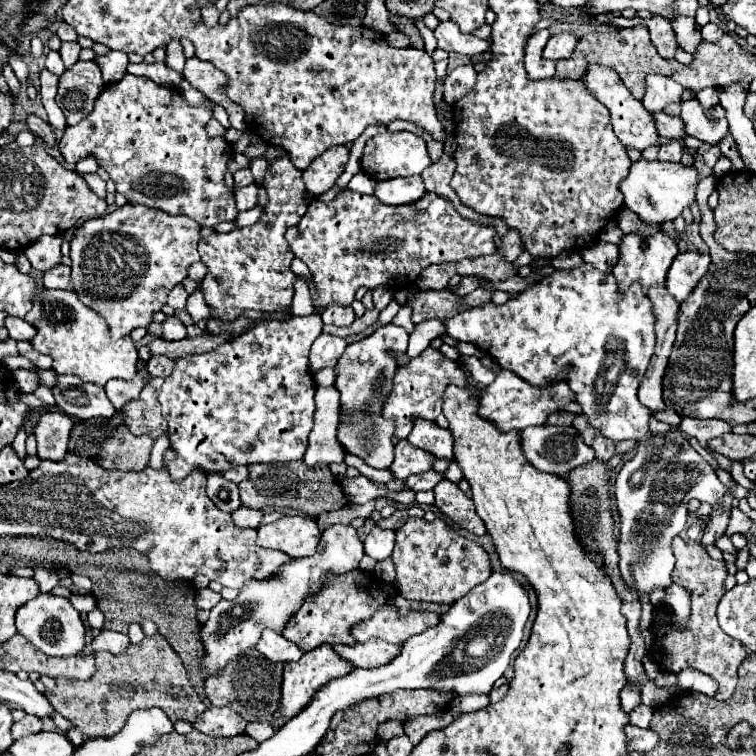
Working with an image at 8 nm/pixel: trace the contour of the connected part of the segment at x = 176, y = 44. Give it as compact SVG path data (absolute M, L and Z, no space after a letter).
M170 41L170 45L166 47L166 67L176 71L176 73L182 73L184 61L186 61L186 57L182 53L180 41Z

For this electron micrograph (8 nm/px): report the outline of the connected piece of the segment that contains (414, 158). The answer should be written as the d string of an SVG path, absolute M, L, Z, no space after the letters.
M386 131L368 139L360 165L362 165L362 171L372 179L410 177L410 175L420 175L430 165L430 157L428 157L426 141L420 135L414 135L410 131L400 131L400 133Z

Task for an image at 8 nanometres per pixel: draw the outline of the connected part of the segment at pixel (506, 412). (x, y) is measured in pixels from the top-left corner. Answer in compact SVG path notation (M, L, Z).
M500 371L500 375L490 383L480 399L480 415L494 421L500 429L512 431L512 429L526 429L530 425L542 425L546 423L548 415L554 411L560 411L564 405L574 401L574 391L566 381L556 381L546 387L536 387L524 381L522 377L516 377L516 373L510 371Z

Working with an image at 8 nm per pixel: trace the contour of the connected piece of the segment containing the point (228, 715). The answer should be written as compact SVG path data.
M212 705L194 721L194 729L214 737L234 737L244 733L244 719L228 705L226 707Z

